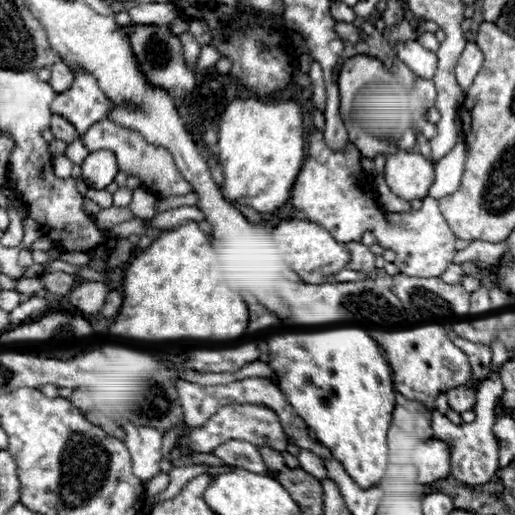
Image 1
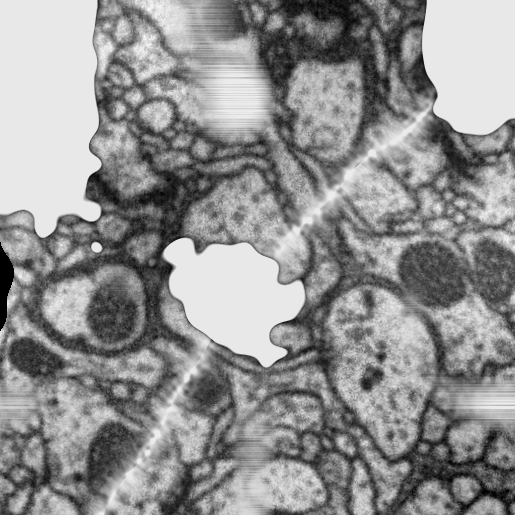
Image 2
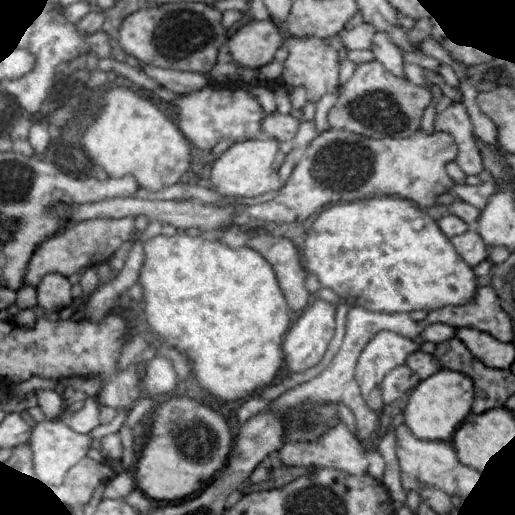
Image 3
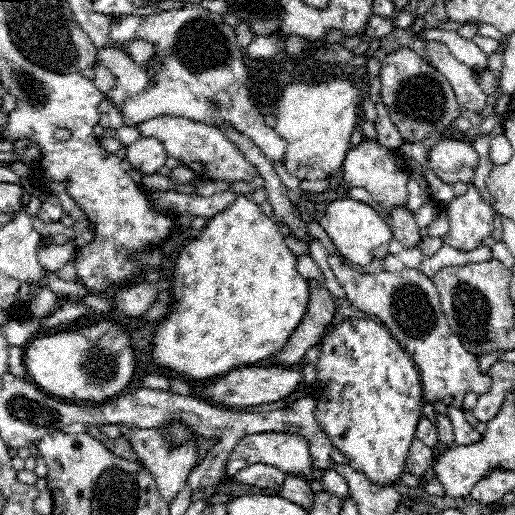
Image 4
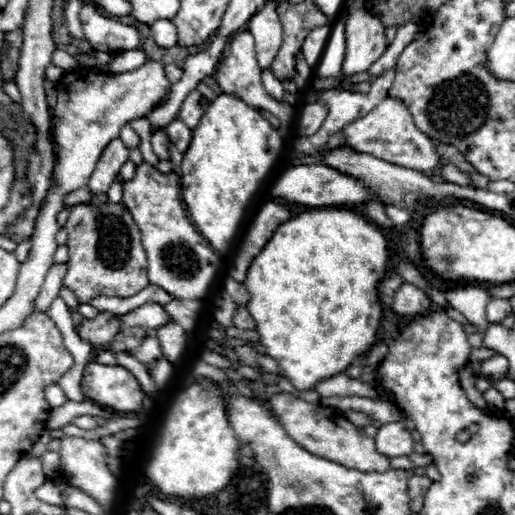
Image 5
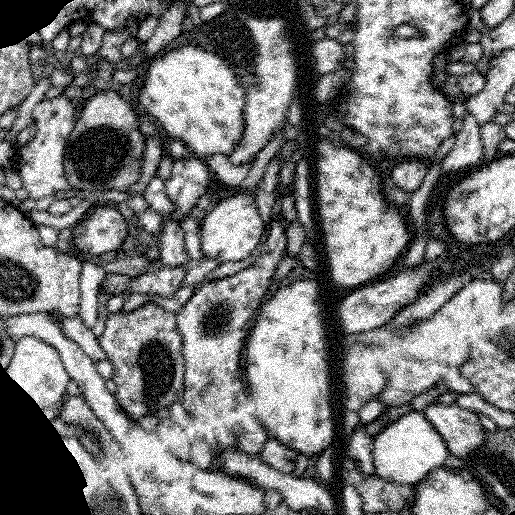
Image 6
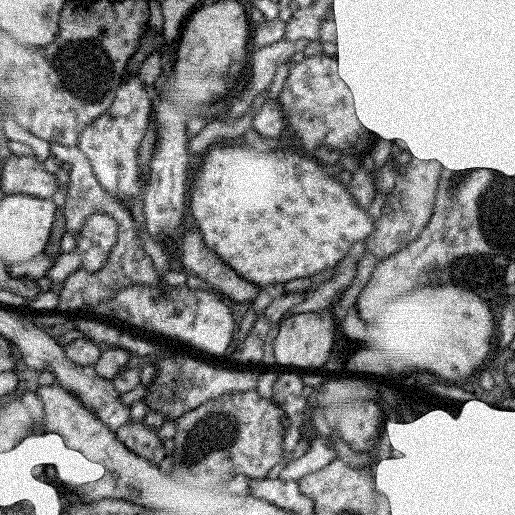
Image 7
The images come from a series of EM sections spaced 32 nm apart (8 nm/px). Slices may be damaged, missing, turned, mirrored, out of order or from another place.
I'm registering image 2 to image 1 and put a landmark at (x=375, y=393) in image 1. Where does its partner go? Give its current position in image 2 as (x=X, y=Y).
(x=419, y=374)

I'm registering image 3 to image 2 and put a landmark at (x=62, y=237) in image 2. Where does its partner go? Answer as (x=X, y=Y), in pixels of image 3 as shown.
(x=103, y=438)

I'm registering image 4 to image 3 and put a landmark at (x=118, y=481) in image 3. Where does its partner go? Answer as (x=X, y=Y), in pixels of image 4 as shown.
(x=15, y=328)

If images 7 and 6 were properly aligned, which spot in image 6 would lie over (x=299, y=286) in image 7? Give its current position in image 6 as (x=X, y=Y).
(x=285, y=211)

